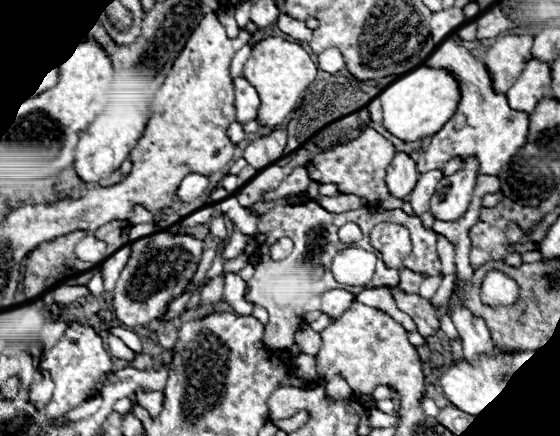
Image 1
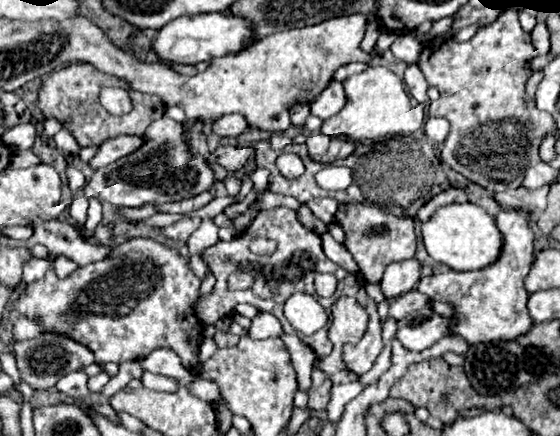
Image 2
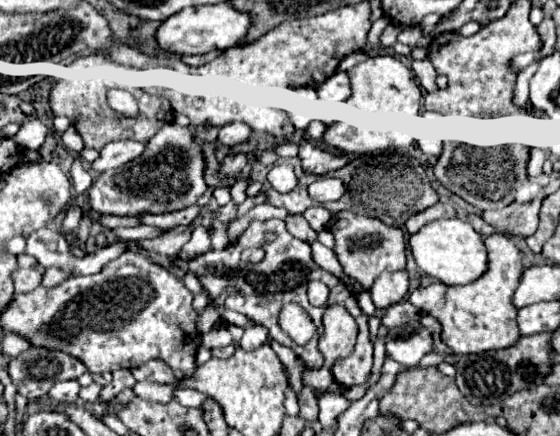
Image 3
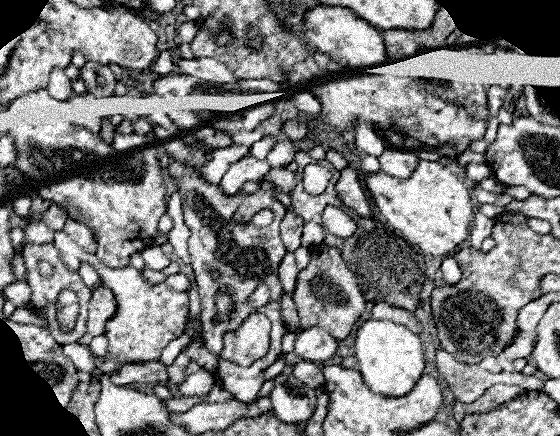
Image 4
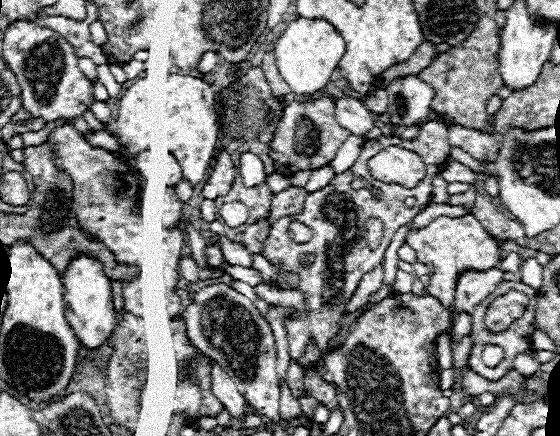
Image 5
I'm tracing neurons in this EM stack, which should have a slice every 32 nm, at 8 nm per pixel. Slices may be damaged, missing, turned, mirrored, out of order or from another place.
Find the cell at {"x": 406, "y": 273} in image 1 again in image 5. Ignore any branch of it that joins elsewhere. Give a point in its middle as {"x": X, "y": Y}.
{"x": 440, "y": 194}

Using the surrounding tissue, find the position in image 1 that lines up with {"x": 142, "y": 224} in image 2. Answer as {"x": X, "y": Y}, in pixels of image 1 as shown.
{"x": 178, "y": 320}

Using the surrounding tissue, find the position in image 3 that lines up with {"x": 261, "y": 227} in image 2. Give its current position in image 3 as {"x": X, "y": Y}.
{"x": 253, "y": 239}

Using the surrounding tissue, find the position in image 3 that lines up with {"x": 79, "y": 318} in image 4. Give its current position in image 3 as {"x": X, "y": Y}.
{"x": 205, "y": 435}

